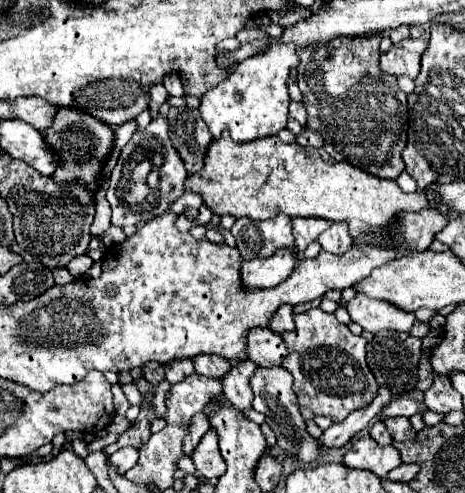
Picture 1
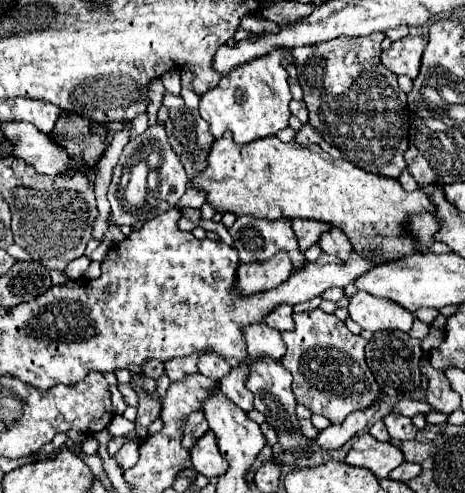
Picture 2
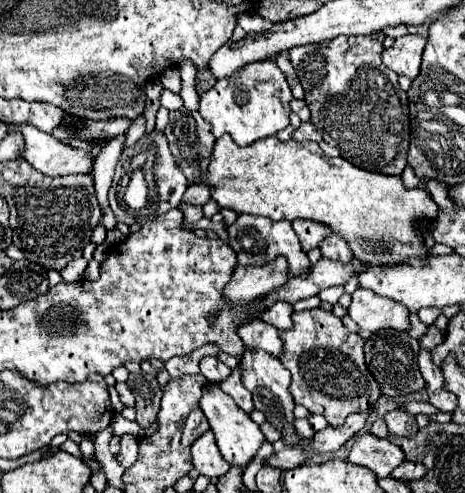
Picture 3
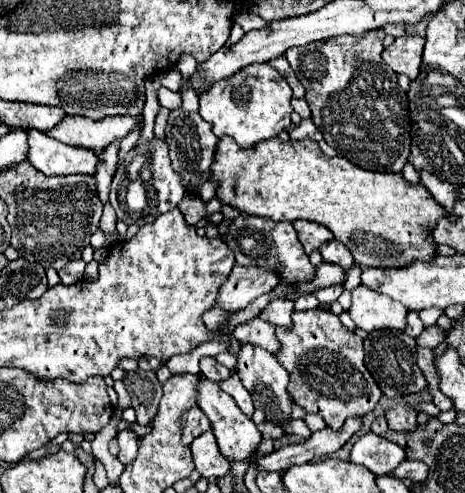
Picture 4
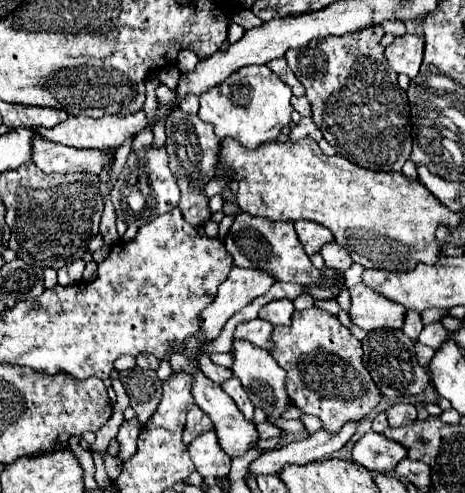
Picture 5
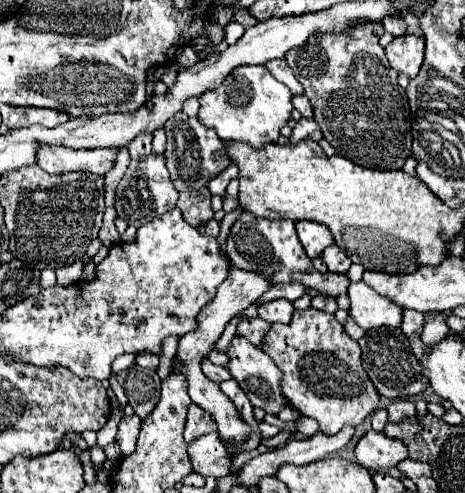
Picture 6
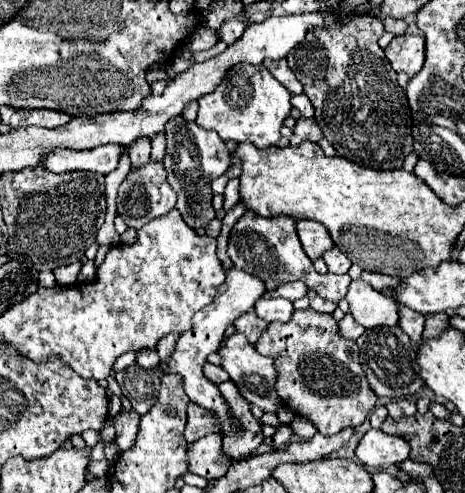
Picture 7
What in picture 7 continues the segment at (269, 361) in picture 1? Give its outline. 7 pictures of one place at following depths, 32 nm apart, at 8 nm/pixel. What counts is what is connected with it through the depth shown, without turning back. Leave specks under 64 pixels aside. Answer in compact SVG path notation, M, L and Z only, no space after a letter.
M244 314L234 324L236 324L236 330L240 334L244 334L252 344L256 344L258 338L262 336L262 332L268 328L268 322L260 320L256 314Z

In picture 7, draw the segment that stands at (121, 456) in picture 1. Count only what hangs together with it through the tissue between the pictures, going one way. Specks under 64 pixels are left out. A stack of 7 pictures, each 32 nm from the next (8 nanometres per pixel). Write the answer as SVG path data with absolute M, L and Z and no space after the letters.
M122 410L116 418L114 418L114 424L116 424L116 444L120 446L122 452L128 452L132 450L134 442L136 442L136 434L138 434L138 424L140 424L140 416L132 410L132 412L126 412Z

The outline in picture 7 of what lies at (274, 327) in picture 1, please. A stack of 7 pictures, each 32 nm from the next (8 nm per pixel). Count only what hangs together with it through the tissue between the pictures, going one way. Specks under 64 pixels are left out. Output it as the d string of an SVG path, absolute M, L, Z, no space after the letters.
M260 298L256 304L256 314L266 320L266 322L288 322L292 318L292 302L286 300L286 298L272 298L272 300L266 300L266 298Z

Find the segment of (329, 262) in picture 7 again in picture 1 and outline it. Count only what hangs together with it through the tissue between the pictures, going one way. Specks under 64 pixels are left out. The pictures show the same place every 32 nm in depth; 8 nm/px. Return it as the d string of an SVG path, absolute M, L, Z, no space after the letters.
M344 220L332 222L332 226L320 234L318 242L326 252L344 254L348 250L348 246L352 244L352 236L348 234L348 224Z

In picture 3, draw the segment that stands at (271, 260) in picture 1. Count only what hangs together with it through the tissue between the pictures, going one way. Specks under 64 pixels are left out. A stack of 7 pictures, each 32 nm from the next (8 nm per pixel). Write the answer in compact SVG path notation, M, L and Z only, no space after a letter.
M276 256L270 264L264 266L236 266L230 284L224 294L232 306L240 302L250 302L262 294L272 292L288 280L288 262L284 256Z

